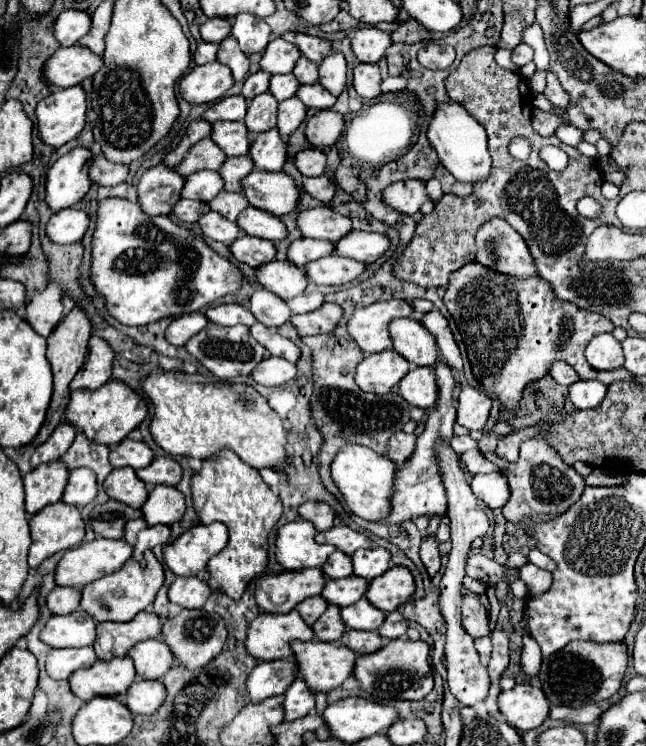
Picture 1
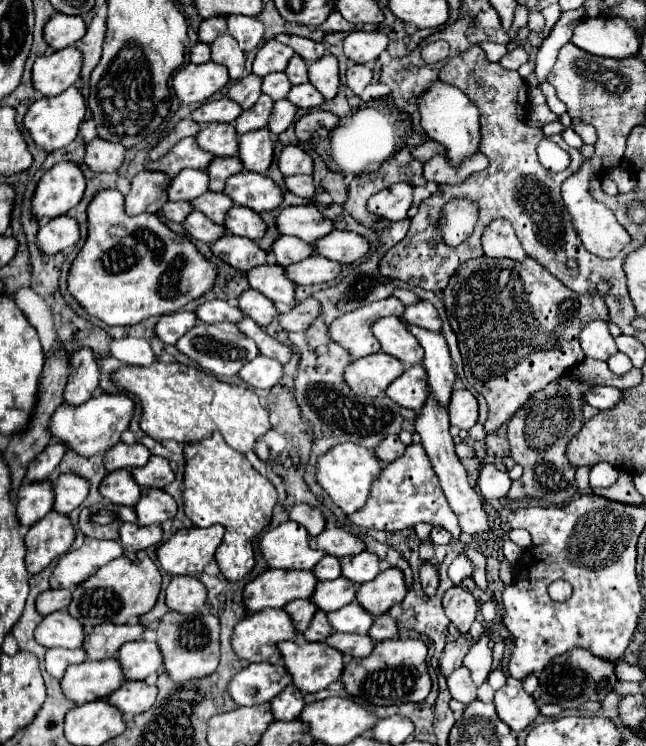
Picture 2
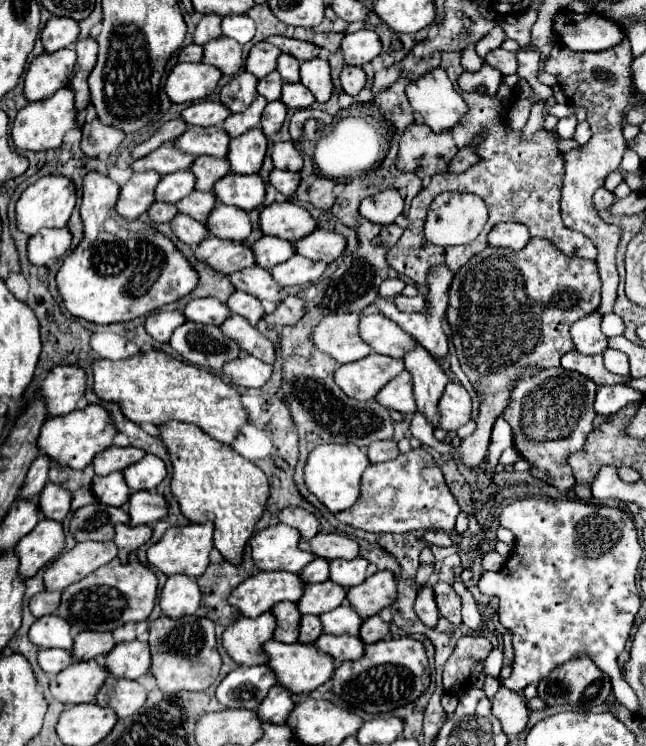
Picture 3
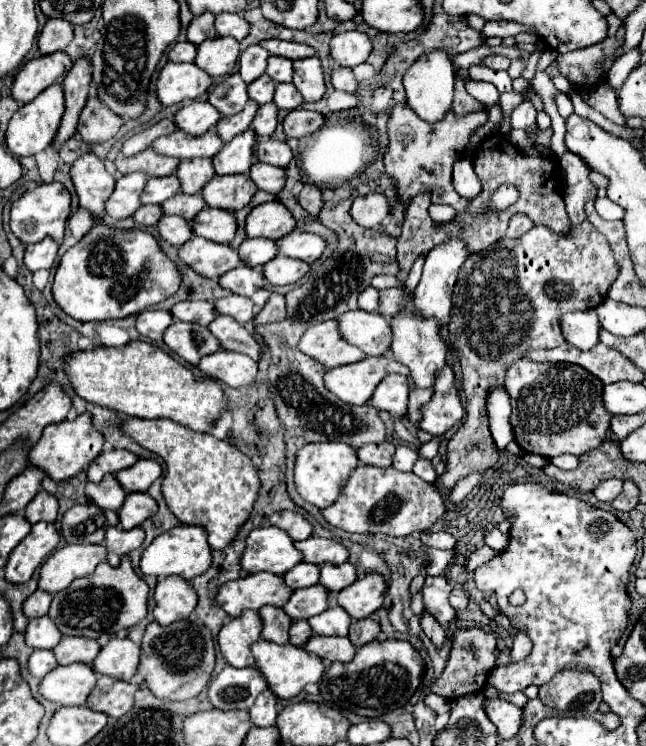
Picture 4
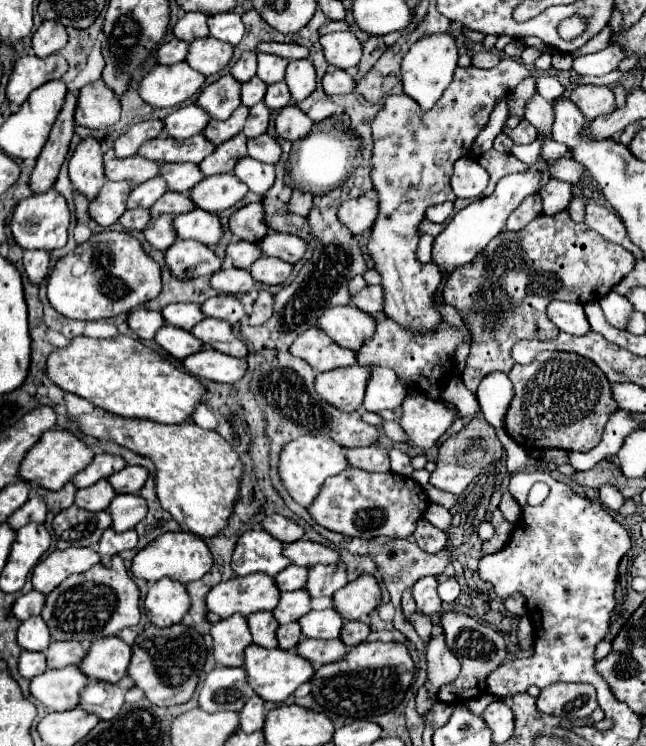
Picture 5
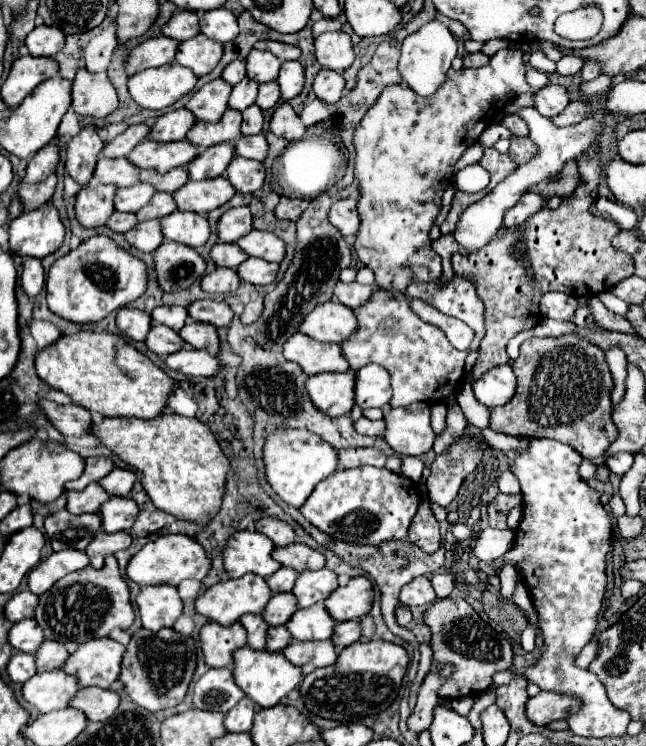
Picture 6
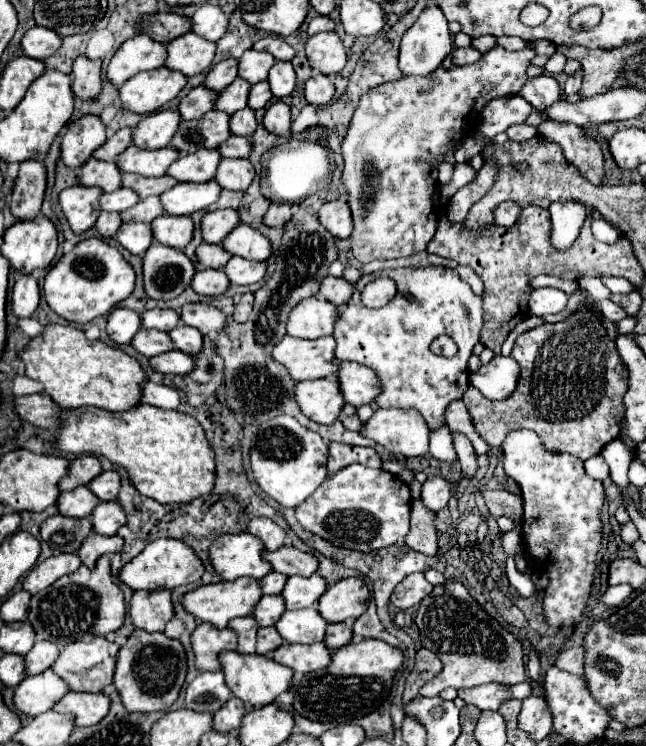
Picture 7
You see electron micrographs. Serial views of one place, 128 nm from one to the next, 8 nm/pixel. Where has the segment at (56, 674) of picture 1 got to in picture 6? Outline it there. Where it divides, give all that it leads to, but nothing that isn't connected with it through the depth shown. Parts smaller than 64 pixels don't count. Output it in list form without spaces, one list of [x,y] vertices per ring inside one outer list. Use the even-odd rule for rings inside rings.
[[[14,652],[12,660],[8,662],[8,678],[12,682],[20,682],[24,684],[26,680],[30,680],[36,674],[36,662],[32,654],[24,654],[24,652]]]

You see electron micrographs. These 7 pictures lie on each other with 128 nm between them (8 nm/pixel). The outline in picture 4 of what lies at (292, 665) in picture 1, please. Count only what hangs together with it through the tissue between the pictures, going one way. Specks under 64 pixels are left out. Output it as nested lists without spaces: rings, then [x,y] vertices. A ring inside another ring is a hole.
[[[226,666],[212,678],[208,700],[218,710],[250,710],[262,690],[266,690],[266,680],[256,668]]]

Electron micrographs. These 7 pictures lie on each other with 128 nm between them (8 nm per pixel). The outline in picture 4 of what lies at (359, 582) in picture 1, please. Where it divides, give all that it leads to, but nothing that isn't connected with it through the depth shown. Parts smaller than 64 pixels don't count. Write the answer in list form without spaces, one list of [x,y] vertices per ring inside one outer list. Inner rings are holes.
[[[320,584],[308,586],[304,590],[294,590],[282,610],[292,620],[308,620],[328,608],[328,590]]]

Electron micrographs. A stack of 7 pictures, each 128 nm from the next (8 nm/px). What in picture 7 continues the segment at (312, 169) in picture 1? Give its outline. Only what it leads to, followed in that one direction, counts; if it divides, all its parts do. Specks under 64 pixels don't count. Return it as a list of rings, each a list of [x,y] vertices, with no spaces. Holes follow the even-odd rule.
[[[230,136],[224,144],[220,144],[222,158],[248,158],[252,152],[250,140],[242,136]]]

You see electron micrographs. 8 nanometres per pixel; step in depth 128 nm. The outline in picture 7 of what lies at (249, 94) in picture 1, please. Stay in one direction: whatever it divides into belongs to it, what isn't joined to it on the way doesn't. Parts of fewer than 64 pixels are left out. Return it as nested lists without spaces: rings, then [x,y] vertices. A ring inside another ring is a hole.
[[[196,86],[192,88],[178,104],[178,112],[182,120],[192,120],[198,116],[204,116],[204,112],[212,110],[216,102],[216,92],[208,90],[206,86]]]

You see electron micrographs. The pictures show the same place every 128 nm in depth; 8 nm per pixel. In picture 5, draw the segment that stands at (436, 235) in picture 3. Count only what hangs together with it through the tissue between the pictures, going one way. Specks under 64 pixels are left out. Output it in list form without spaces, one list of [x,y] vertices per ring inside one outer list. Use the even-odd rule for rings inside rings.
[[[502,58],[492,70],[474,66],[456,68],[450,86],[428,112],[402,92],[388,96],[372,120],[374,148],[370,178],[378,194],[378,216],[372,224],[366,248],[374,260],[374,268],[382,276],[384,314],[410,328],[414,334],[434,330],[442,320],[432,304],[432,294],[442,282],[442,272],[438,264],[418,260],[418,226],[428,206],[456,200],[450,188],[454,162],[468,156],[474,138],[486,126],[496,102],[506,98],[528,76],[530,70],[514,58]]]

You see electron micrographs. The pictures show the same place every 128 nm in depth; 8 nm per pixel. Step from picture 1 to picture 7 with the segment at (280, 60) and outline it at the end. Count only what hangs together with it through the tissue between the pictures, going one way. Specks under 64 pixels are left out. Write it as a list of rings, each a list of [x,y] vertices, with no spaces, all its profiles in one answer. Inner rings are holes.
[[[230,58],[230,60],[224,60],[224,62],[216,64],[216,66],[206,74],[204,86],[210,88],[210,90],[214,90],[214,92],[220,92],[220,90],[224,90],[228,84],[232,84],[236,76],[238,76],[238,60]]]

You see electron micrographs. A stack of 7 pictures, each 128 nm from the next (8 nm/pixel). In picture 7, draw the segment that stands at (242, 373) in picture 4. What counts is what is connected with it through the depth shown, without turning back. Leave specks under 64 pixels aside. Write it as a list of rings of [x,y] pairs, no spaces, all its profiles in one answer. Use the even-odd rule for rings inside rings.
[[[170,350],[150,358],[150,368],[160,374],[188,374],[194,368],[194,360],[184,352]]]

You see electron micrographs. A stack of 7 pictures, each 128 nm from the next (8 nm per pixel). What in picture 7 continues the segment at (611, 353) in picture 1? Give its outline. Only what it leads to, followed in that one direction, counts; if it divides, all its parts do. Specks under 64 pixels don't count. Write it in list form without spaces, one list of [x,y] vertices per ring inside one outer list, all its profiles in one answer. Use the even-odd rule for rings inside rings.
[[[534,288],[530,292],[528,308],[536,316],[556,314],[566,308],[566,302],[568,302],[568,294],[558,288]]]

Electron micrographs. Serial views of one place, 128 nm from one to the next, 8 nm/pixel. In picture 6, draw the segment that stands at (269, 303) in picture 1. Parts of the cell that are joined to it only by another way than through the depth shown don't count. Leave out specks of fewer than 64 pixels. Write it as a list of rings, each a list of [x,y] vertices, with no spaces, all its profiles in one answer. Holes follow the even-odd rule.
[[[204,298],[204,300],[196,300],[188,306],[188,316],[196,322],[204,322],[204,324],[212,324],[216,328],[224,328],[232,322],[234,312],[220,298]]]

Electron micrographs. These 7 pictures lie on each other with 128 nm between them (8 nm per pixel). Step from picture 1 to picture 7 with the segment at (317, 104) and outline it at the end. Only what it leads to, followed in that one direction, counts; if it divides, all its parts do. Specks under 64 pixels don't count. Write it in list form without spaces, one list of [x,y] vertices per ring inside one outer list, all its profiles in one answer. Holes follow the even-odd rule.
[[[258,82],[258,84],[254,84],[254,86],[250,88],[250,94],[248,94],[248,108],[252,108],[252,110],[264,108],[270,100],[272,100],[272,92],[270,92],[268,82]]]

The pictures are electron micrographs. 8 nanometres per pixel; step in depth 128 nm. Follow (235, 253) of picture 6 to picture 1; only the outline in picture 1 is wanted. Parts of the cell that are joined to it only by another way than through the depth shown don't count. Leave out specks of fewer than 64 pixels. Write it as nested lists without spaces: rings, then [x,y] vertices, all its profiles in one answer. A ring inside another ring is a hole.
[[[298,238],[288,246],[288,260],[300,268],[304,268],[308,262],[324,258],[328,254],[332,254],[332,242],[328,242],[328,240]]]

